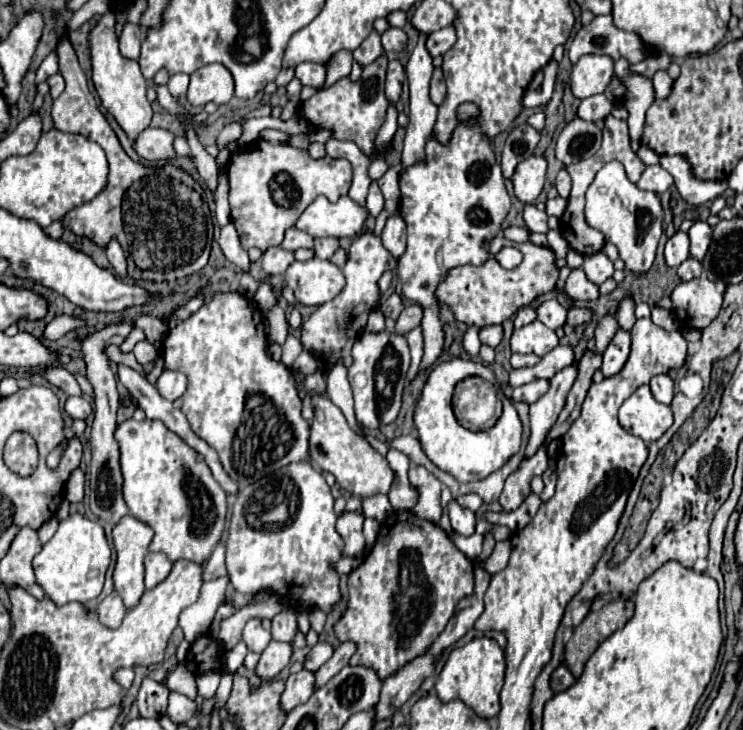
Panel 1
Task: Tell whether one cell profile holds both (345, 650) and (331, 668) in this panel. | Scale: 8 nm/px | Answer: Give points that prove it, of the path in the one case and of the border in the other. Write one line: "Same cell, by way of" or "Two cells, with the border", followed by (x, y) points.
Same cell, by way of (336, 659)

